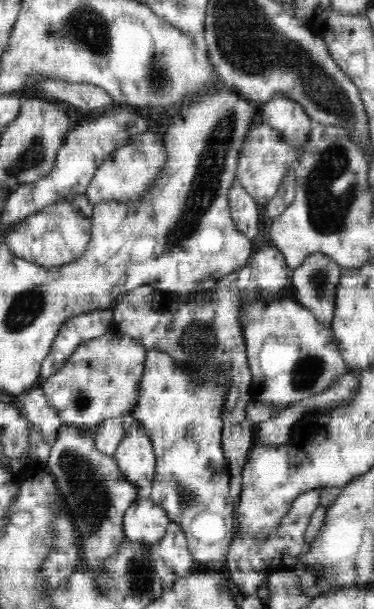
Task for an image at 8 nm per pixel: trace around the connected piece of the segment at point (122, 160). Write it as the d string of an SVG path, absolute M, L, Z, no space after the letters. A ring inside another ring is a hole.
M150 131L132 135L127 145L114 151L98 167L85 192L88 200L93 205L105 201L137 202L154 185L166 166L166 149L161 139L161 134Z

